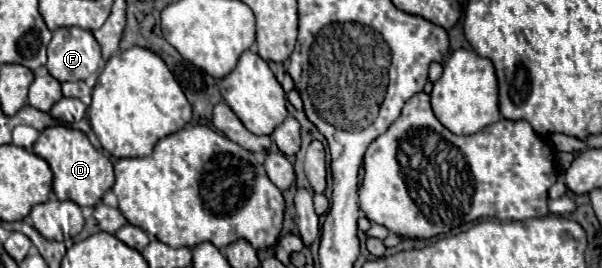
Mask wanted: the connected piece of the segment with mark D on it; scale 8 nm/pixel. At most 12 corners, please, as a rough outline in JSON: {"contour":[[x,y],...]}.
{"contour":[[48,126],[32,150],[58,200],[96,206],[112,162],[80,130]]}

